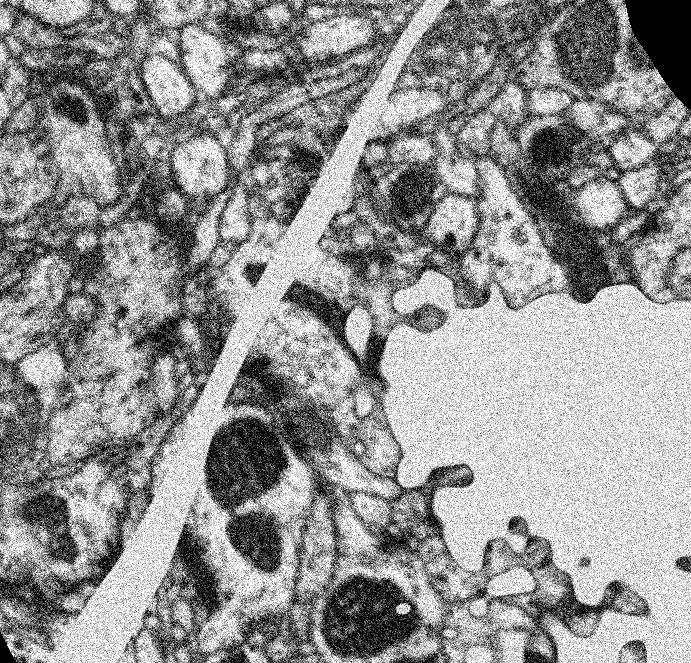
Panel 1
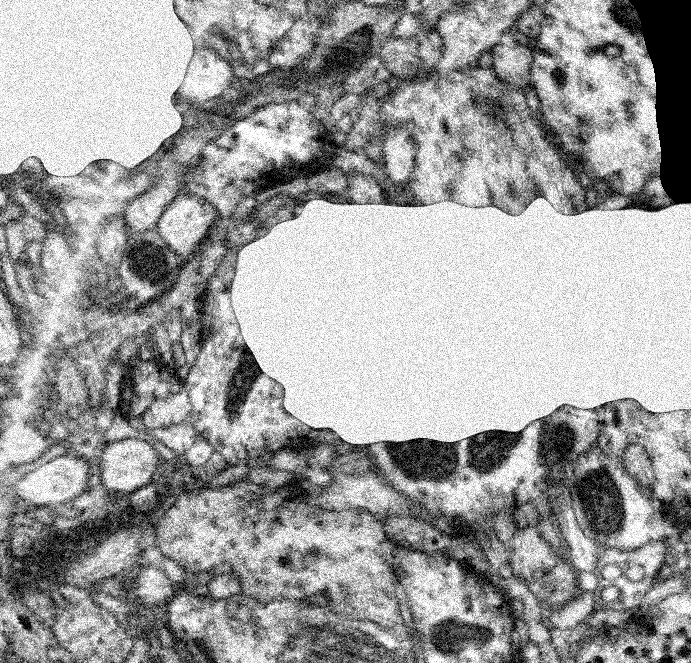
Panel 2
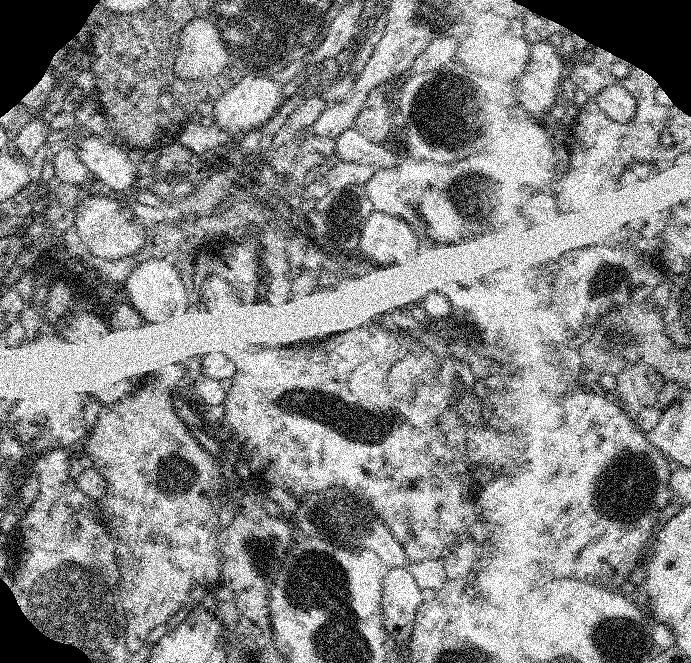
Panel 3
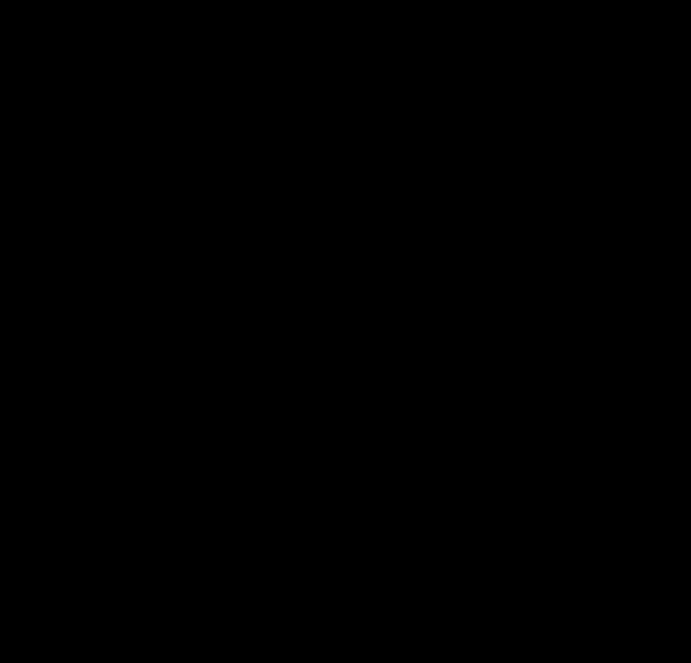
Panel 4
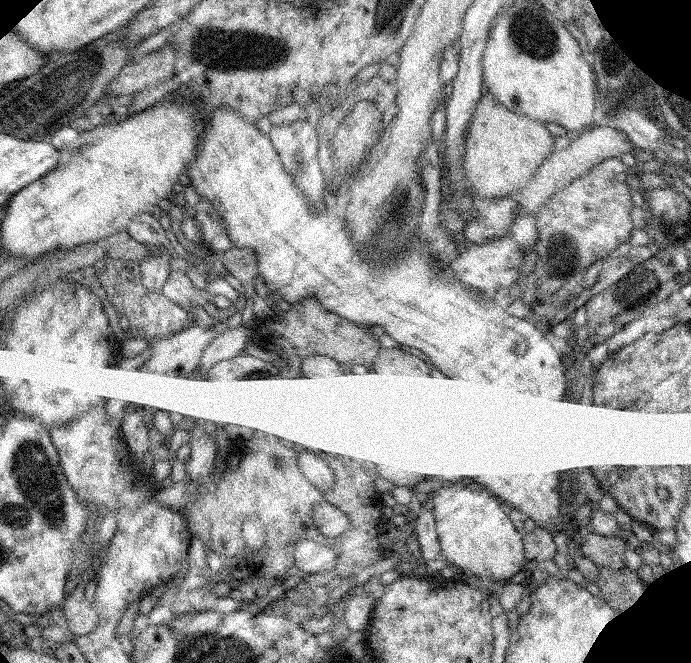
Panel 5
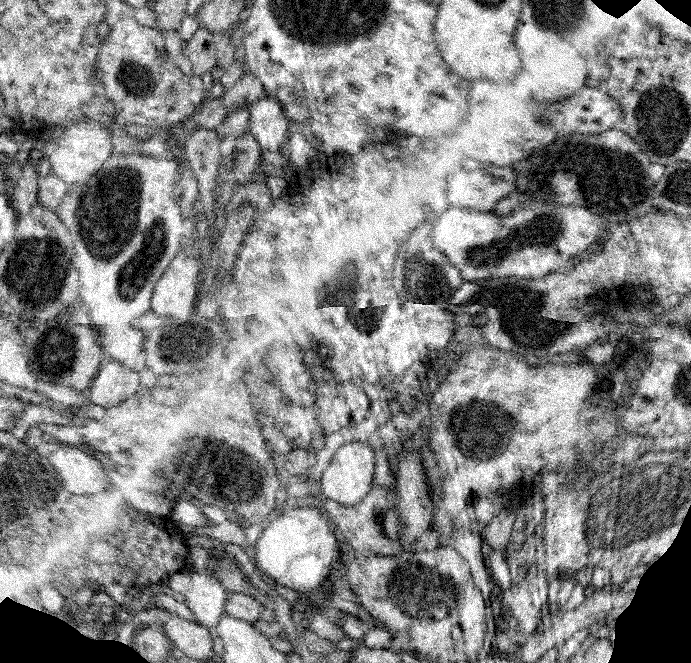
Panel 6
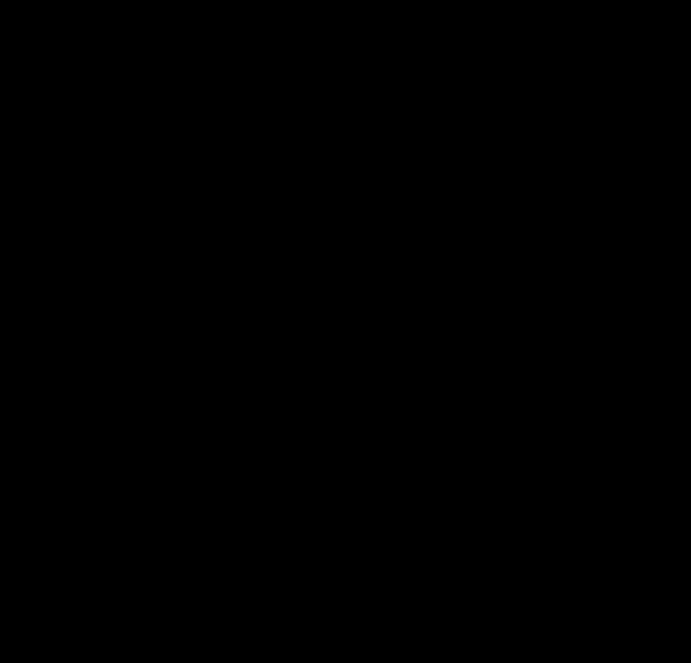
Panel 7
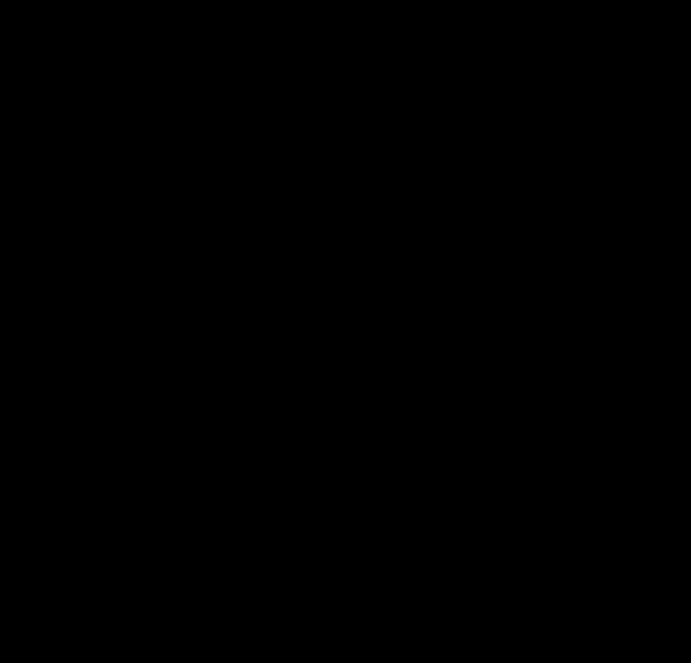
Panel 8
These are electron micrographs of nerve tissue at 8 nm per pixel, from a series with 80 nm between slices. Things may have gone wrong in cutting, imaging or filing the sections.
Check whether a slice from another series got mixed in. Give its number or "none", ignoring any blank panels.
5

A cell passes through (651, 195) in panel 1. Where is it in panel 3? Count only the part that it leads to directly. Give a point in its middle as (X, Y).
(537, 87)

